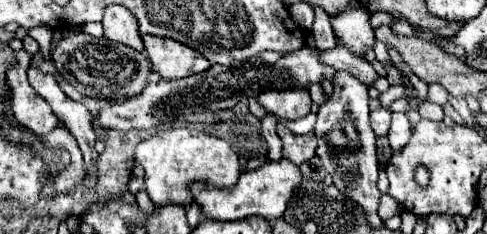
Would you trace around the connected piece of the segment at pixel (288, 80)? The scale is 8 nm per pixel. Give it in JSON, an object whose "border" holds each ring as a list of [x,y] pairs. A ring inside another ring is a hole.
{"border":[[[304,46],[296,52],[286,52],[286,54],[262,52],[258,56],[252,56],[245,66],[241,63],[238,68],[214,64],[206,72],[192,76],[186,84],[184,84],[184,78],[180,78],[176,82],[172,82],[172,80],[150,82],[138,96],[134,96],[122,104],[102,108],[92,124],[102,130],[120,130],[120,132],[154,130],[158,126],[176,122],[184,114],[204,112],[204,110],[218,112],[218,110],[234,108],[240,100],[256,96],[264,90],[272,90],[272,88],[276,88],[276,90],[304,88],[306,90],[310,82],[320,84],[324,78],[332,82],[332,72],[336,72],[336,70],[332,70],[332,66],[324,66],[324,62],[320,62],[320,52],[322,50],[310,48],[310,46]]]}

